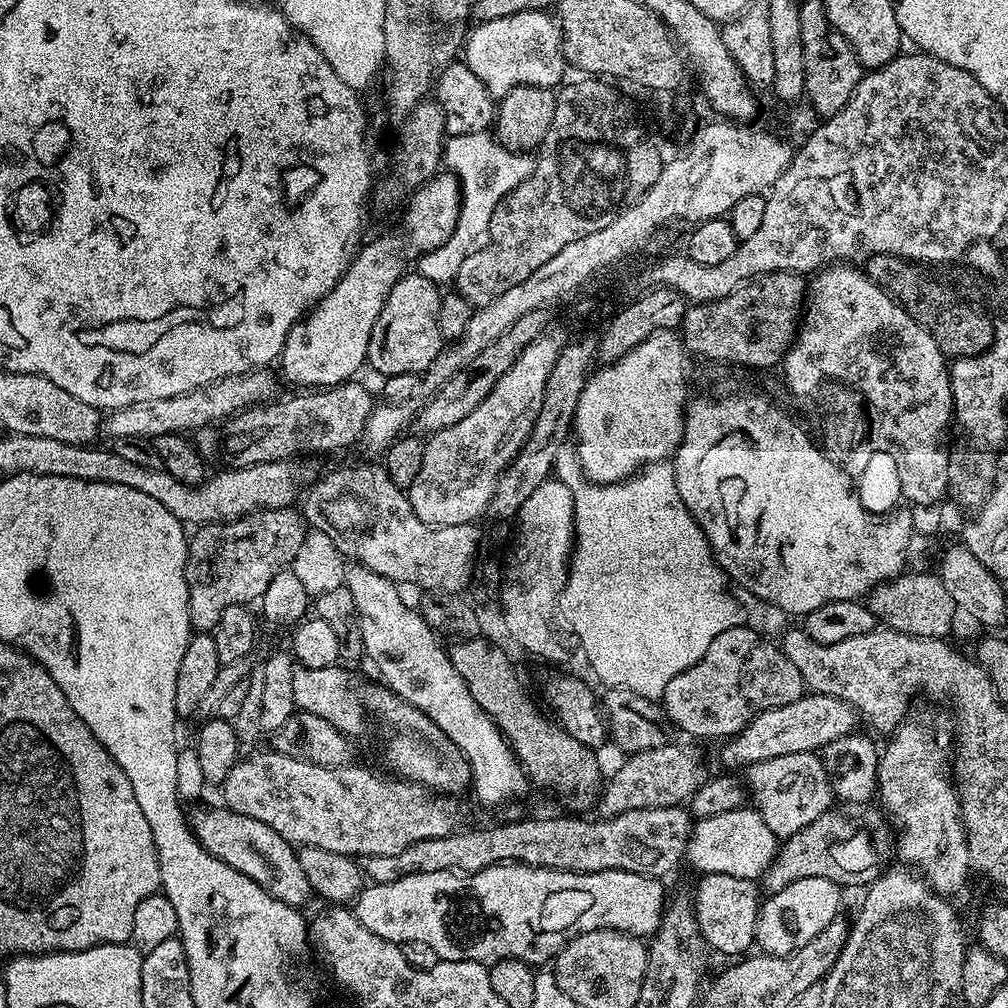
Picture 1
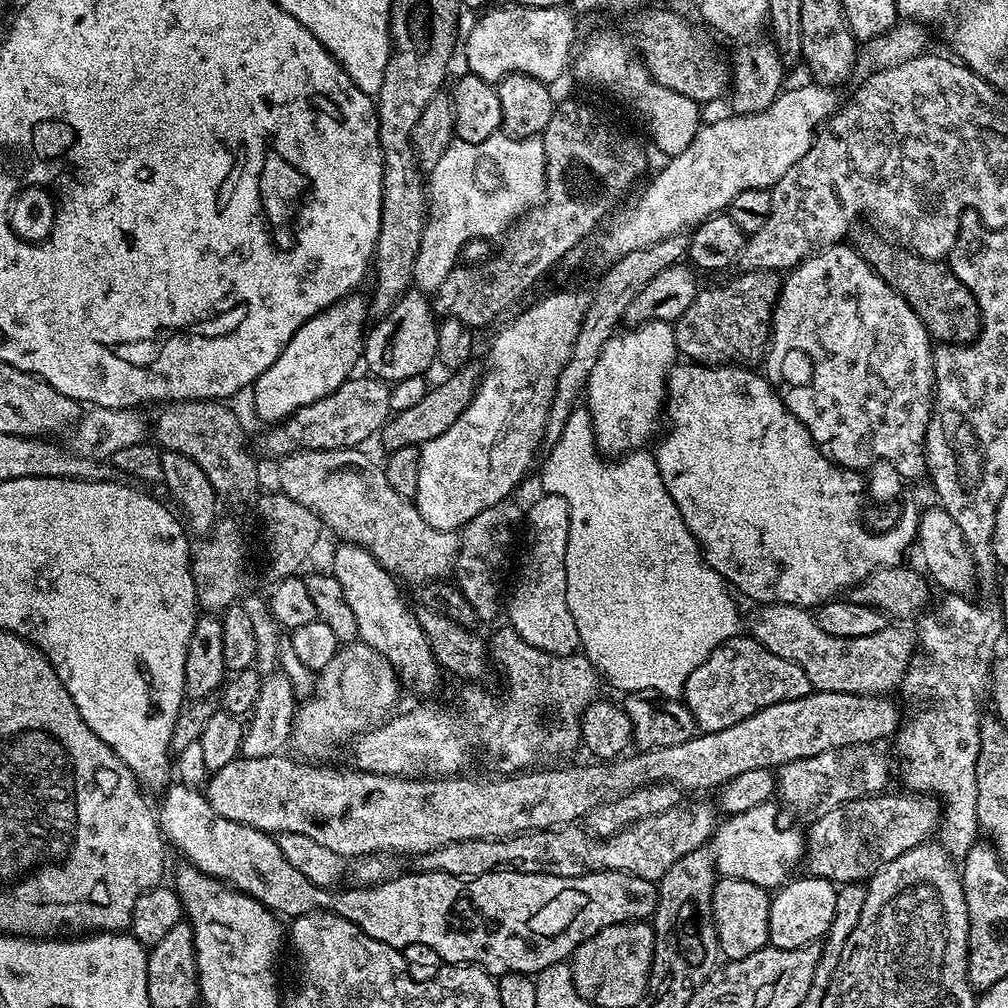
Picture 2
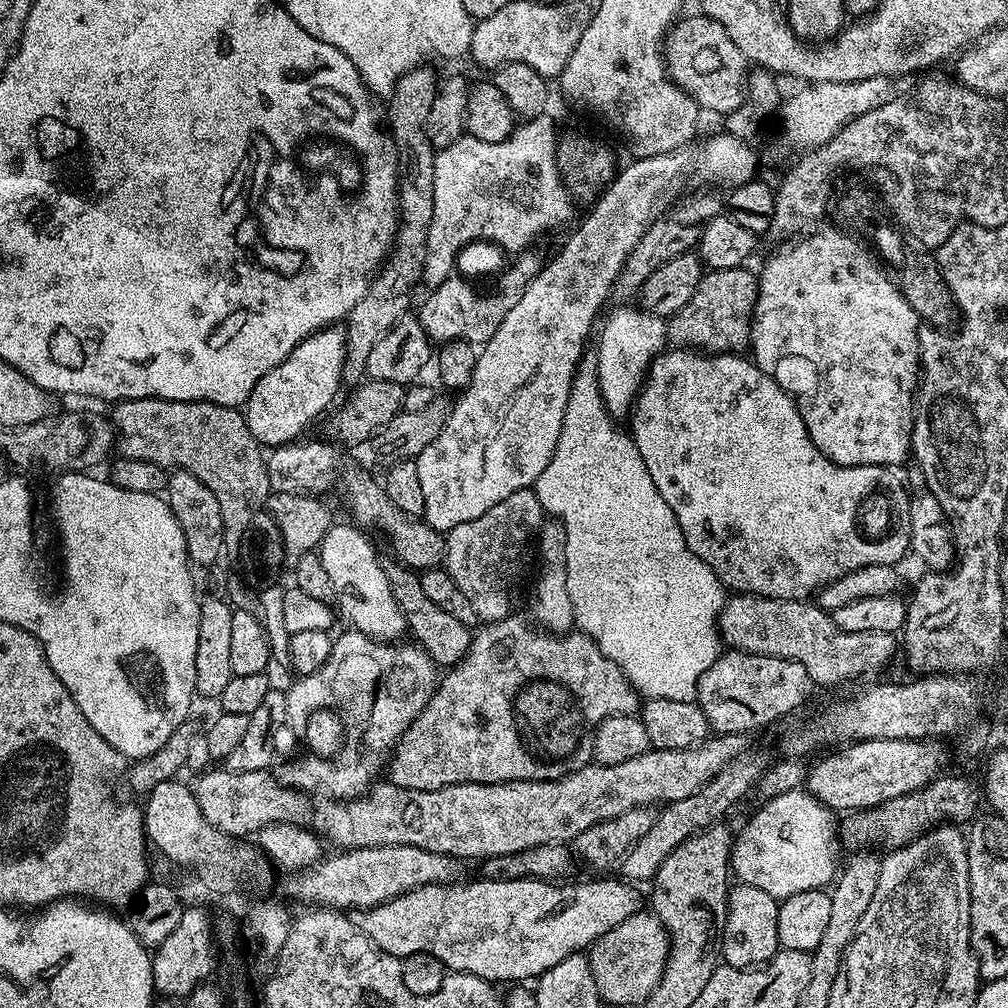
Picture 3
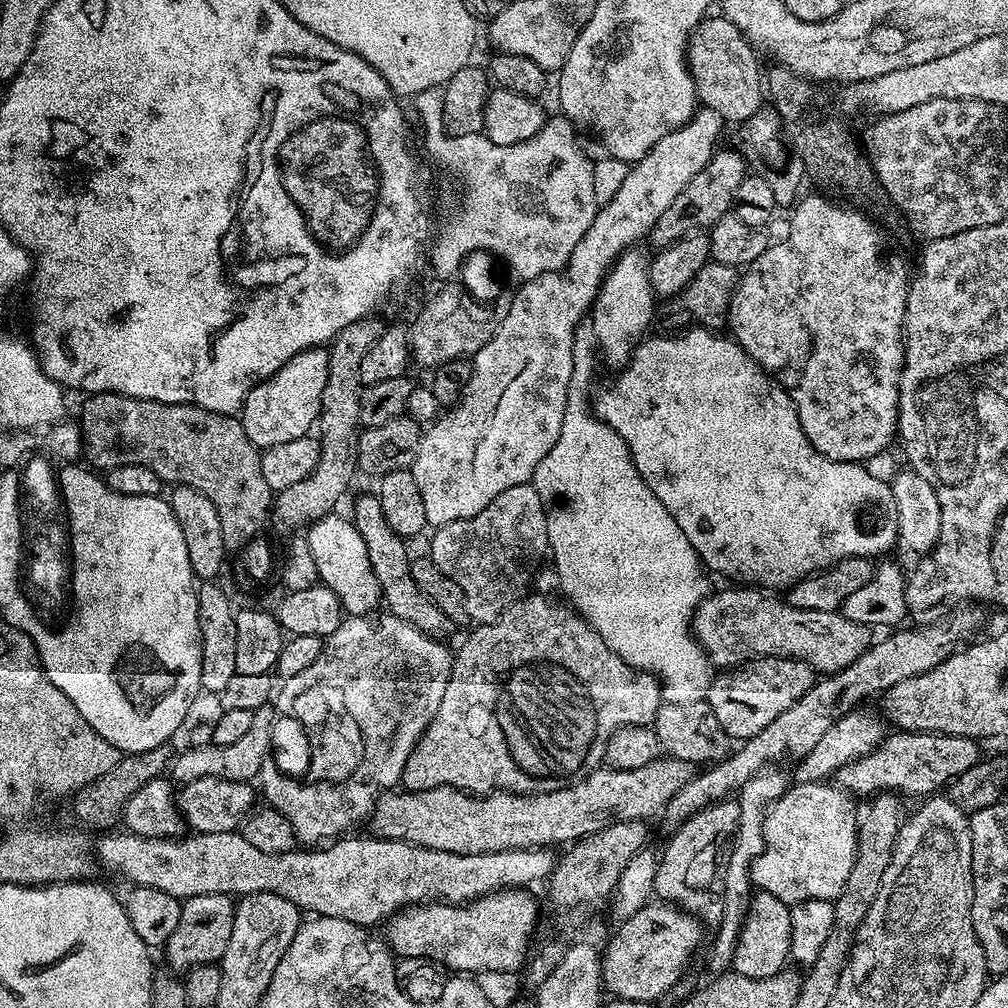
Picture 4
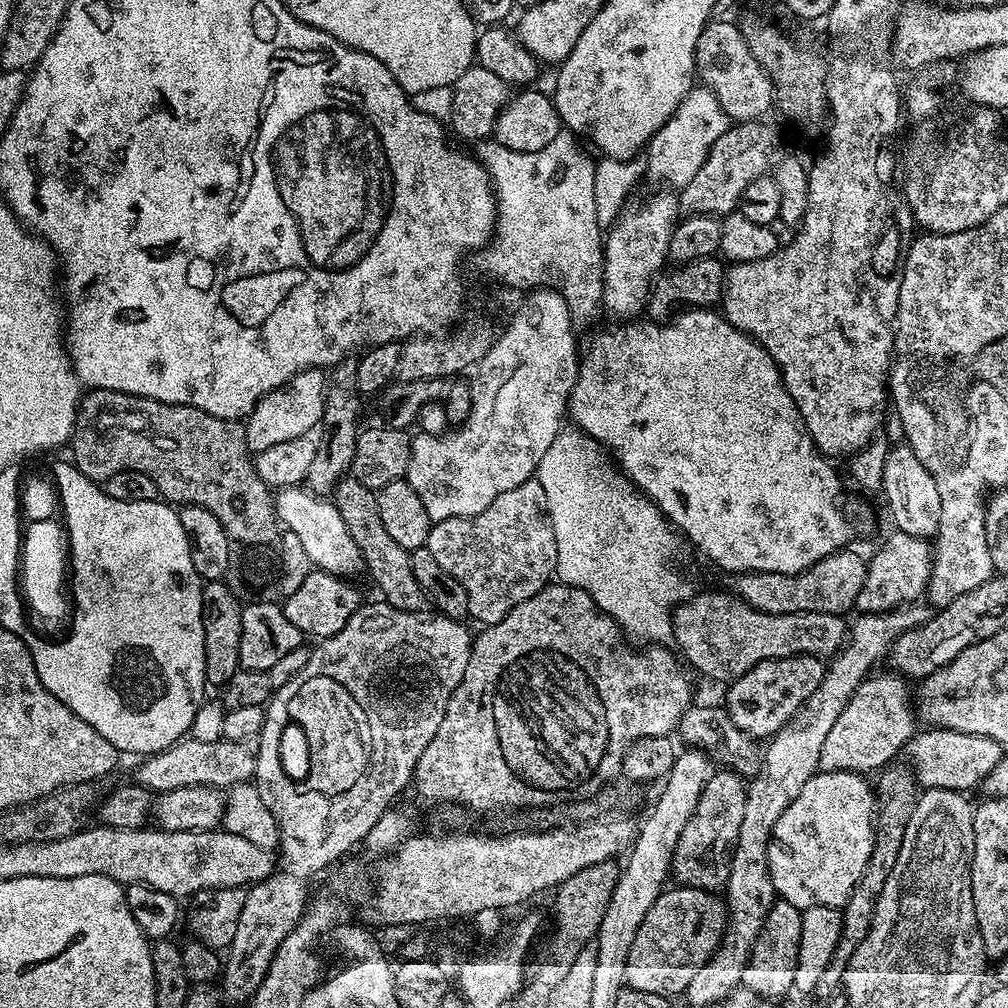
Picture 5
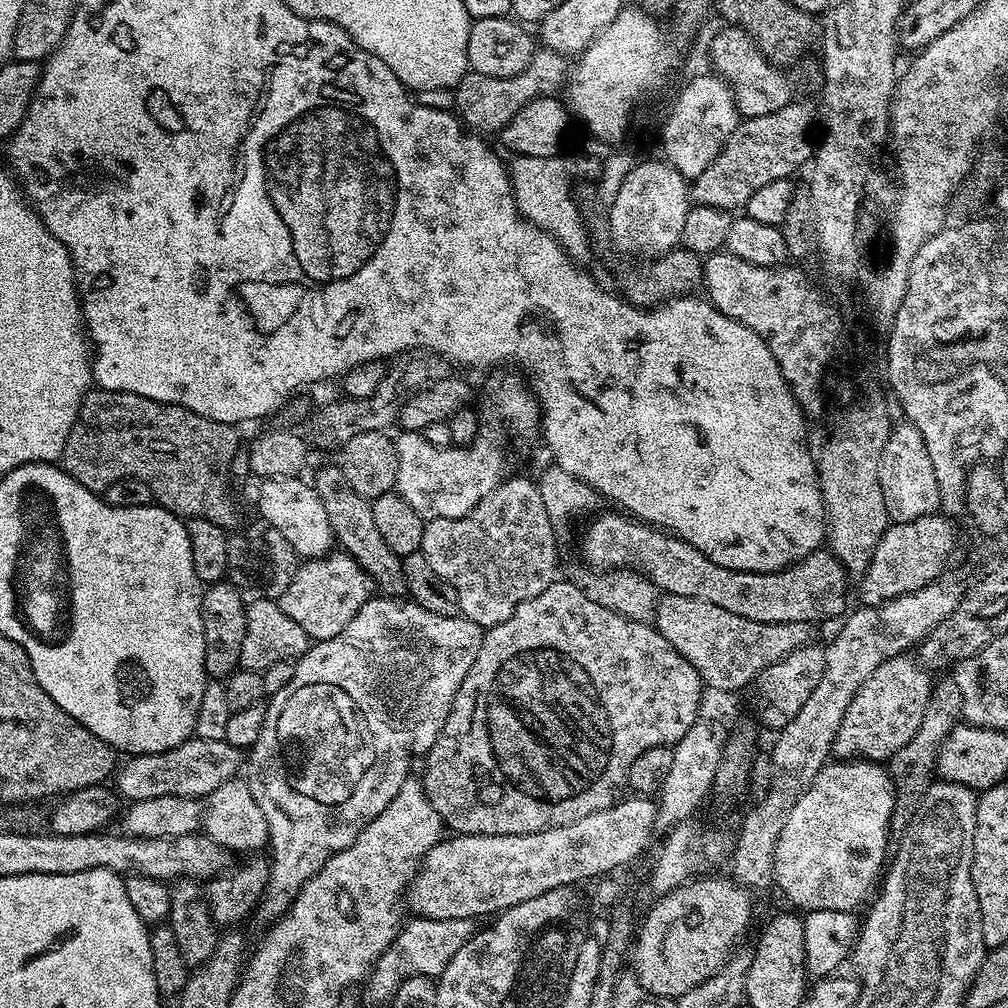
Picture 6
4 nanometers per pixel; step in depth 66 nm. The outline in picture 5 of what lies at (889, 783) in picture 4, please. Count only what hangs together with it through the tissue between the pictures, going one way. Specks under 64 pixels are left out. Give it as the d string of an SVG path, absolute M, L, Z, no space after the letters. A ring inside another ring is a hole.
M928 728L913 734L902 752L904 756L908 755L906 763L916 775L916 783L921 789L941 788L967 793L968 788L975 784L976 787L983 785L1004 751L1002 745L994 742L994 738L986 738L982 734L962 734L949 728Z

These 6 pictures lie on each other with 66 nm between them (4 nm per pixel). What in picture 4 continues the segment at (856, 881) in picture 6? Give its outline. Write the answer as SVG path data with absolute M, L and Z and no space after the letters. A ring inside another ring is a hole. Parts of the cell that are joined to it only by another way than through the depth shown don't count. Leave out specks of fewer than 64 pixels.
M821 782L818 784L793 783L769 808L764 819L764 849L762 854L752 861L752 883L761 892L774 894L786 905L801 904L807 900L830 900L835 901L838 894L842 894L842 886L846 886L846 878L850 878L850 869L854 866L856 857L856 810L858 804L849 793L832 782Z

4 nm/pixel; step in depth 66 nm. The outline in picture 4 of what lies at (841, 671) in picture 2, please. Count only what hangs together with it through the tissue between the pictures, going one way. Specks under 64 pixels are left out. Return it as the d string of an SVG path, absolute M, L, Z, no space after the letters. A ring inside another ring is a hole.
M728 586L721 592L713 591L705 596L703 602L696 607L692 616L692 634L708 656L709 665L720 670L731 670L739 664L746 664L762 656L785 656L795 660L804 660L816 674L840 672L850 666L873 643L873 629L862 626L858 622L850 622L839 611L806 610L790 606L783 599L775 600L775 595L755 586Z

